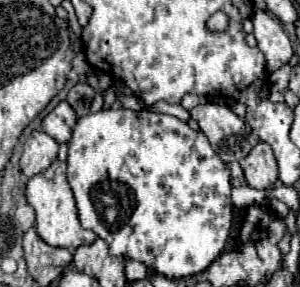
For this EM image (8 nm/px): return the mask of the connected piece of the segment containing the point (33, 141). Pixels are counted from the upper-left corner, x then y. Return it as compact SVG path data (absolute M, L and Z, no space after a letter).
M32 131L26 137L24 153L20 157L20 171L26 177L46 171L58 155L58 143L44 131Z

